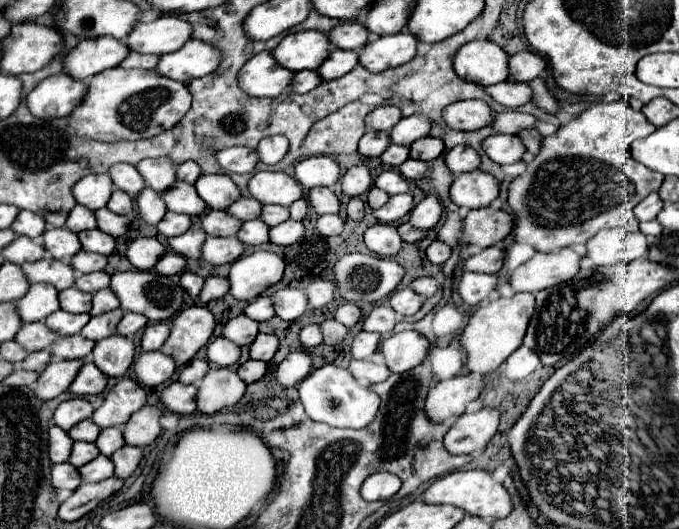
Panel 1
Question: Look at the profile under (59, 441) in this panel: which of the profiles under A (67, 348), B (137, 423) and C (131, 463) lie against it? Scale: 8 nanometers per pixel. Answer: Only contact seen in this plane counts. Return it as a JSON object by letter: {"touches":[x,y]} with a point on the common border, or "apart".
{"A":"apart","B":"apart","C":"apart"}

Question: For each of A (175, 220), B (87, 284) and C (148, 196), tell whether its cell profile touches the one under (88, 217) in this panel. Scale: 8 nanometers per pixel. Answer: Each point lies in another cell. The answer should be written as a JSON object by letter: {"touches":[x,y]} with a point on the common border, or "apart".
{"A":"apart","B":"apart","C":"apart"}

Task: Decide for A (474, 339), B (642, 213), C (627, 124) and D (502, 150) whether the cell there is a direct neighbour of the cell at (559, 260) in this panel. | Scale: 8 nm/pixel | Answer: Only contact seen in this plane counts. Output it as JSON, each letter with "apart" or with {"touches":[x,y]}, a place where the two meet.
{"A":{"touches":[525,291]},"B":"apart","C":{"touches":[552,251]},"D":"apart"}

